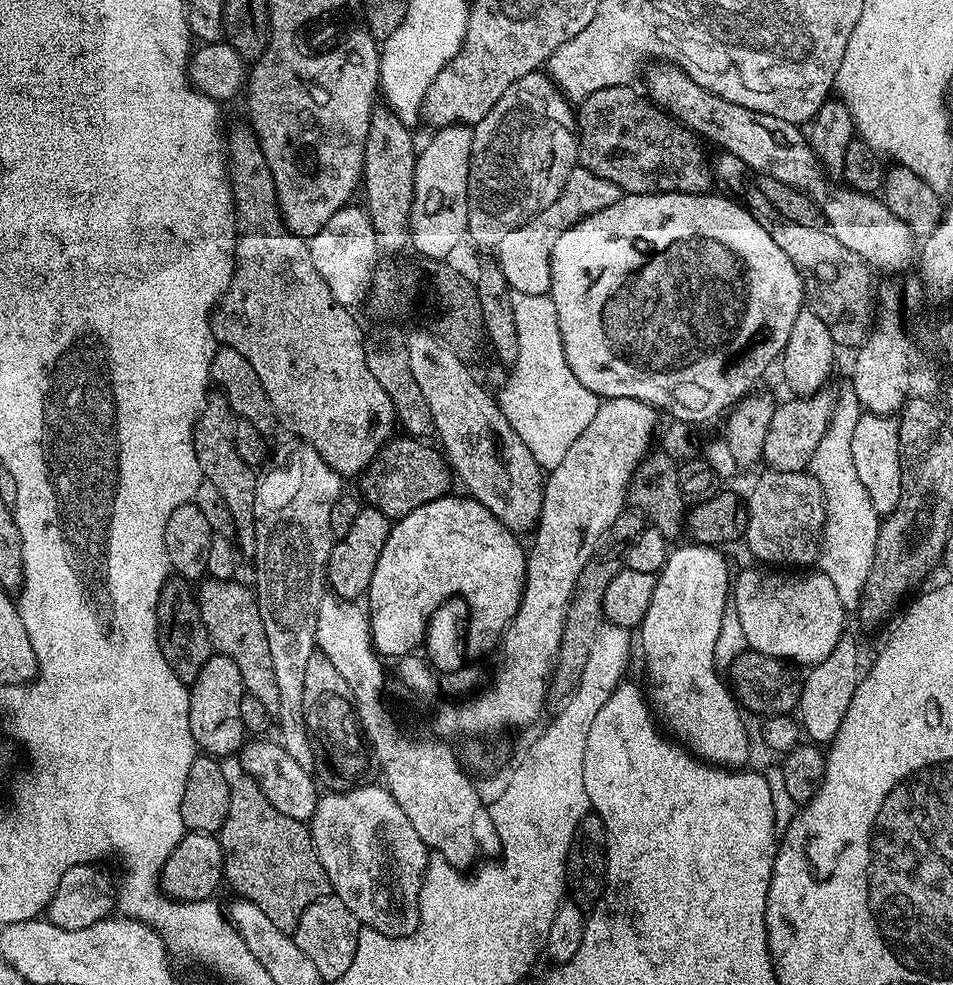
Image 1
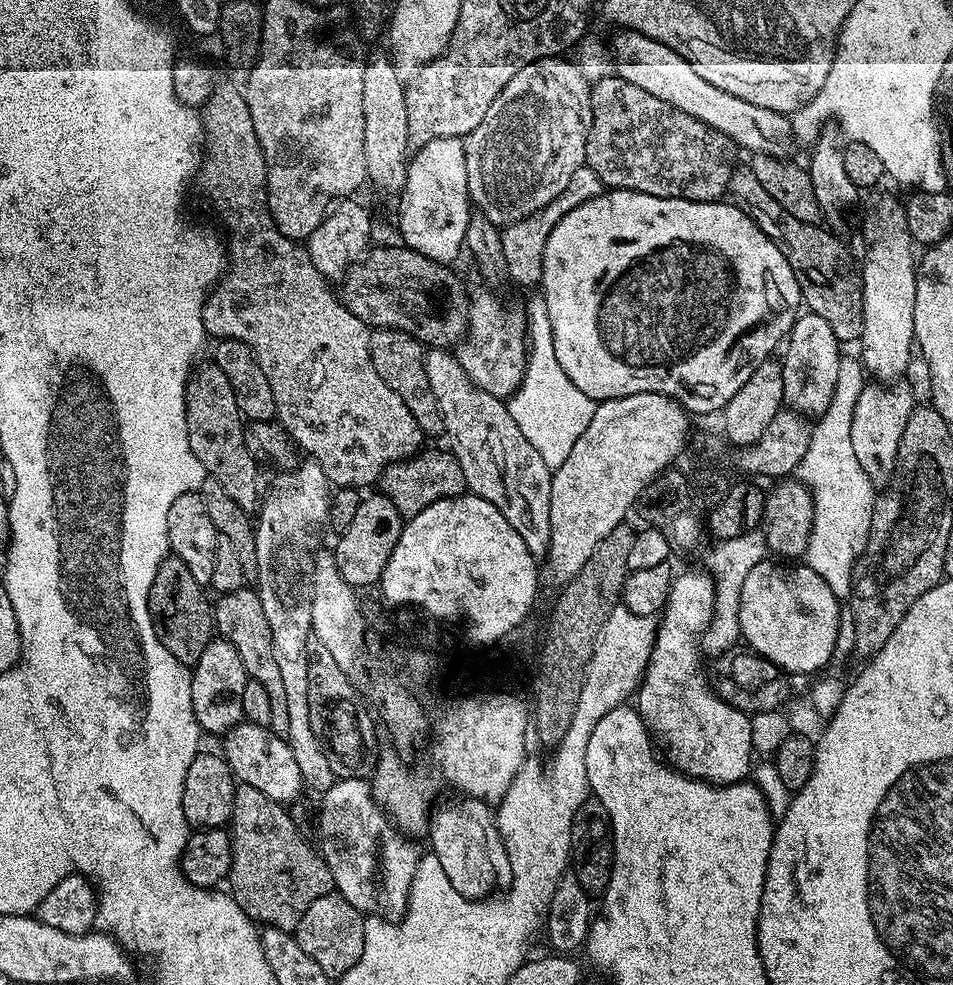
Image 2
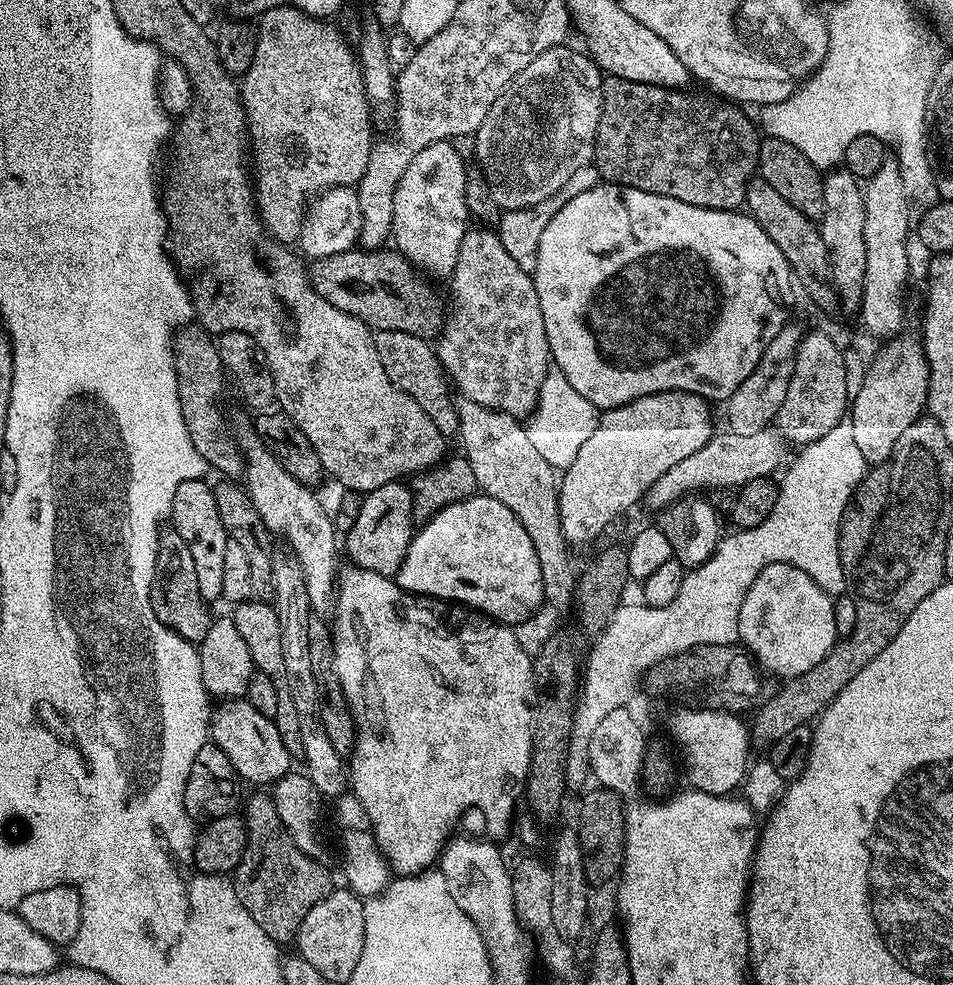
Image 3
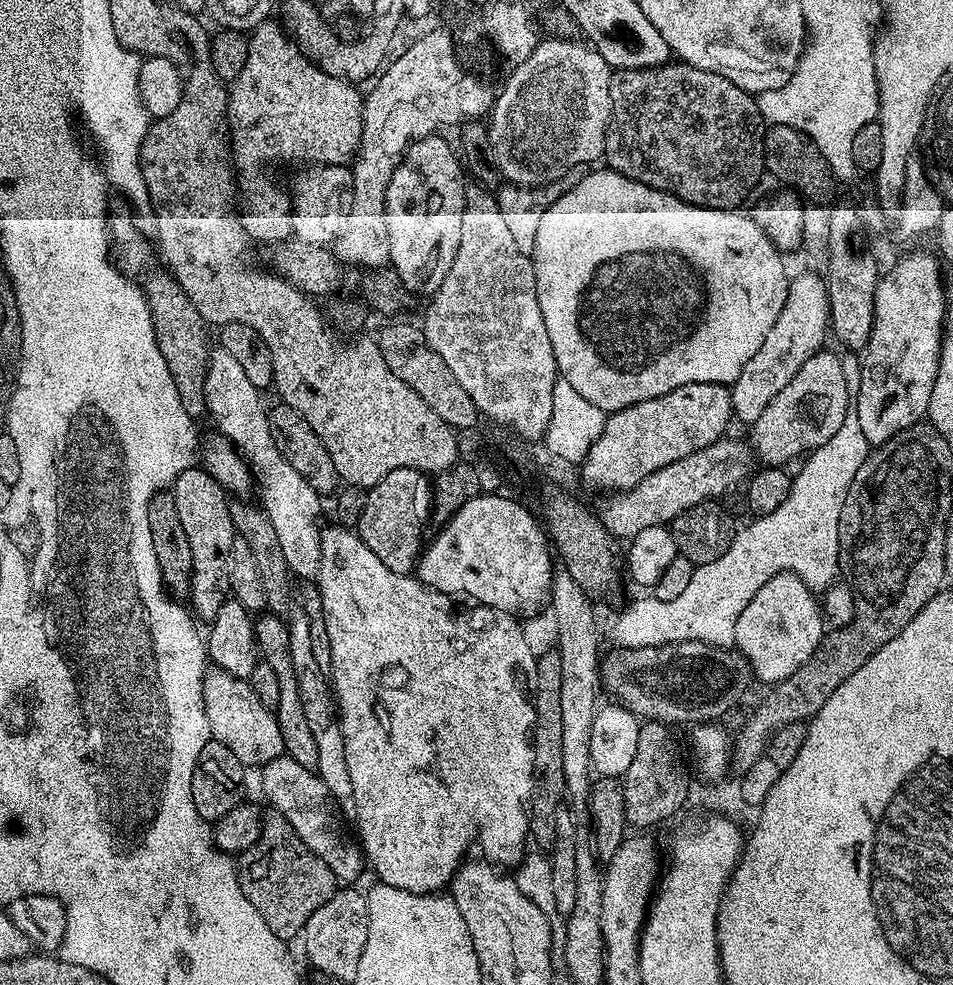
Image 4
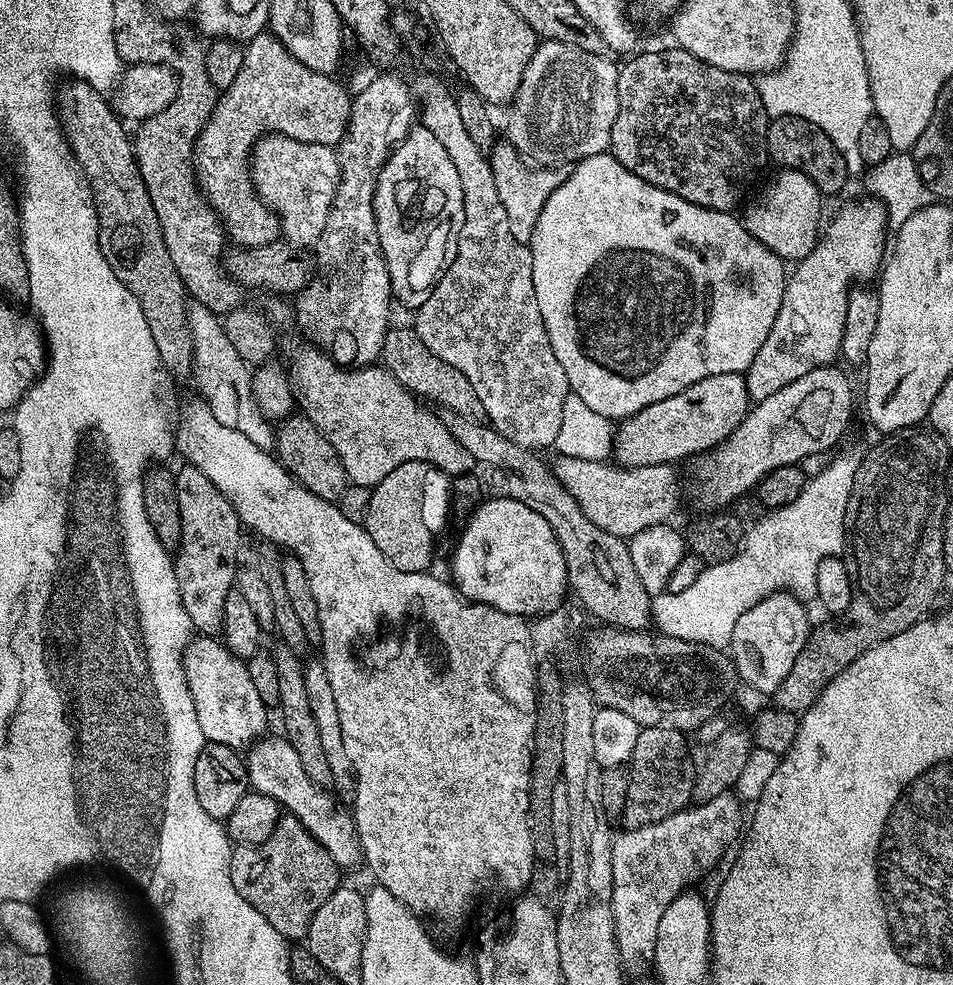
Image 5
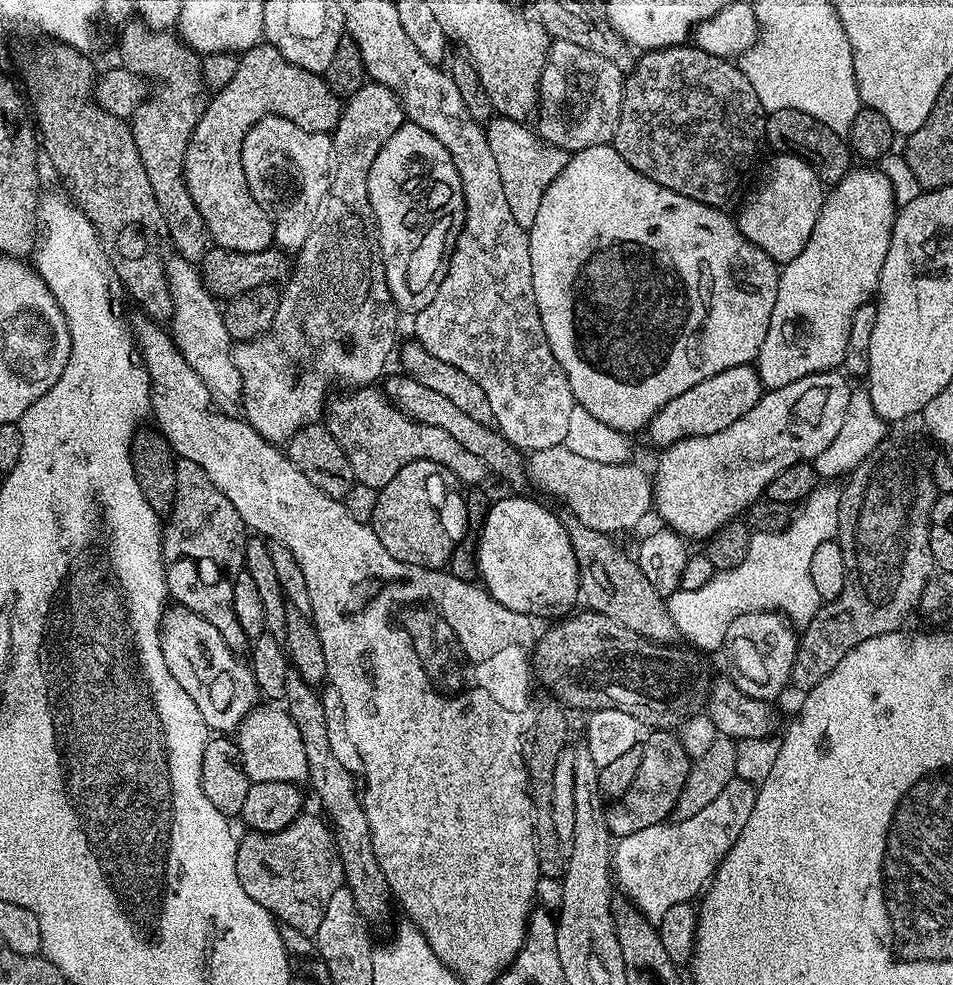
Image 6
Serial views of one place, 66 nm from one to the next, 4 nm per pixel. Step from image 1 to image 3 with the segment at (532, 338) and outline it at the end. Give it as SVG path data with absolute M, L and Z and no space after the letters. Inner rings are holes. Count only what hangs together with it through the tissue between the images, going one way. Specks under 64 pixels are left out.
M551 369L544 376L540 387L536 409L529 417L526 427L530 434L530 442L538 454L551 464L552 468L563 470L574 462L575 455L582 448L582 443L590 438L598 419L598 410L586 401L582 394L575 390L559 369Z

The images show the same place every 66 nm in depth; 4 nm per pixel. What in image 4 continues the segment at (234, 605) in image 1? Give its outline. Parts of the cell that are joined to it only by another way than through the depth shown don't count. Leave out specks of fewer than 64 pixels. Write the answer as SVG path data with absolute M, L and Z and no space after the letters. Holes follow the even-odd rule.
M264 614L255 621L255 626L256 642L263 663L272 667L274 674L278 674L279 697L278 706L274 711L278 730L282 730L285 753L290 758L294 758L294 762L315 769L318 762L318 744L314 742L314 734L311 733L310 726L306 723L306 714L302 711L302 698L298 698L298 682L294 679L294 662L290 662L287 623L275 614Z

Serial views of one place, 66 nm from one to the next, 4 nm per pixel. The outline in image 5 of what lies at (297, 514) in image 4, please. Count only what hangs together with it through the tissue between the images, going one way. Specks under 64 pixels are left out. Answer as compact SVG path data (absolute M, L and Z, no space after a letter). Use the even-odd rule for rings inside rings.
M195 302L188 306L188 325L190 338L194 342L194 358L192 373L194 381L200 387L199 399L210 406L210 414L222 422L222 426L230 426L230 430L238 430L238 434L246 434L254 446L268 450L274 444L274 428L268 417L262 414L252 389L253 369L244 361L242 354L234 350L230 338L226 338L223 319L206 306Z

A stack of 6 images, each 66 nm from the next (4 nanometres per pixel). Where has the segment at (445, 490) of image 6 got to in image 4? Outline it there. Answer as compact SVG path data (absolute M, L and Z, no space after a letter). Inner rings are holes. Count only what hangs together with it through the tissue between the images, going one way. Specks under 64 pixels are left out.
M413 468L390 470L382 482L367 489L362 518L358 518L355 531L386 570L403 576L415 573L426 544L424 523L429 523L432 503L433 481L425 473Z

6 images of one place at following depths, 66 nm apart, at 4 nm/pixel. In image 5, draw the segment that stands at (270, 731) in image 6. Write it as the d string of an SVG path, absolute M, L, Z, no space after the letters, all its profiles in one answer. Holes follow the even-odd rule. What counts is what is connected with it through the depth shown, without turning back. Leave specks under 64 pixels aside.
M265 735L247 749L246 763L251 791L274 798L274 802L278 802L281 809L300 819L302 826L308 828L308 833L323 846L330 858L334 858L341 870L361 867L364 864L364 851L356 833L353 813L349 809L347 812L342 805L335 804L328 790L310 782L310 774L306 774L294 746L290 746L290 742L283 735L272 735Z

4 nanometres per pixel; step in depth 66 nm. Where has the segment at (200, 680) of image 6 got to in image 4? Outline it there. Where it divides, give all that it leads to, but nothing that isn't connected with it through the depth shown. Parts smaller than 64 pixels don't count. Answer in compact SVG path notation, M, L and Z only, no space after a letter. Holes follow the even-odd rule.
M219 670L209 671L204 677L204 709L206 722L212 731L211 739L222 742L222 746L232 751L234 758L238 758L238 762L246 766L252 764L263 766L269 764L274 758L285 755L282 730L278 730L276 713L273 709L262 706L262 702L258 702L258 694L254 694L252 685L247 679Z

